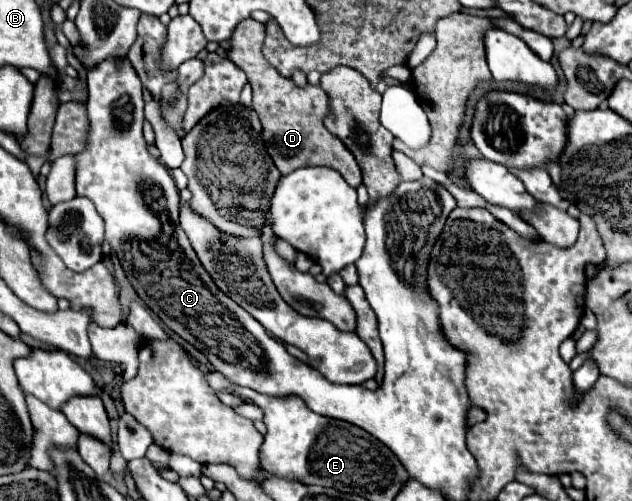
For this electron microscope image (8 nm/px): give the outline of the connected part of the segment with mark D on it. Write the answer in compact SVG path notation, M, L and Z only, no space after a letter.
M252 18L244 20L242 26L238 26L230 38L230 60L246 72L248 82L252 84L252 108L260 116L262 138L276 168L282 176L286 176L304 166L328 166L338 170L350 186L360 186L362 176L358 164L354 162L354 156L324 126L324 118L330 114L328 94L320 86L298 88L292 80L280 76L278 70L262 54L264 34L266 30L262 22L256 22Z

